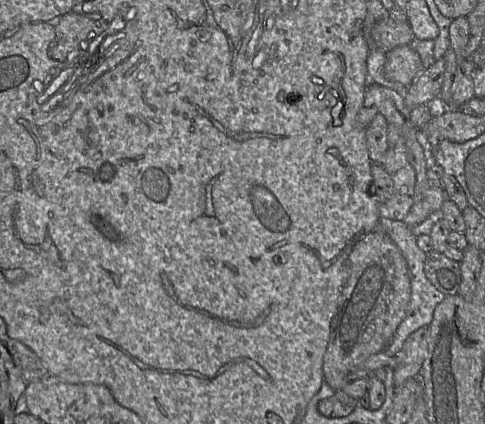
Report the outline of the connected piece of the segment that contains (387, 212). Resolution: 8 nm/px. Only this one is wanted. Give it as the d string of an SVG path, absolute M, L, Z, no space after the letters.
M407 164L392 175L392 180L394 193L389 201L380 205L380 217L404 221L415 202L416 172L410 164Z

